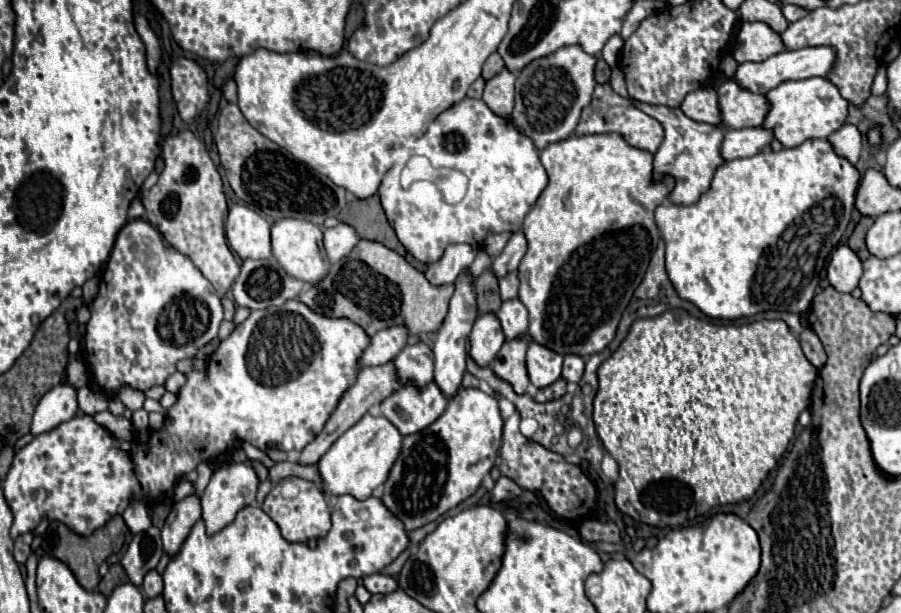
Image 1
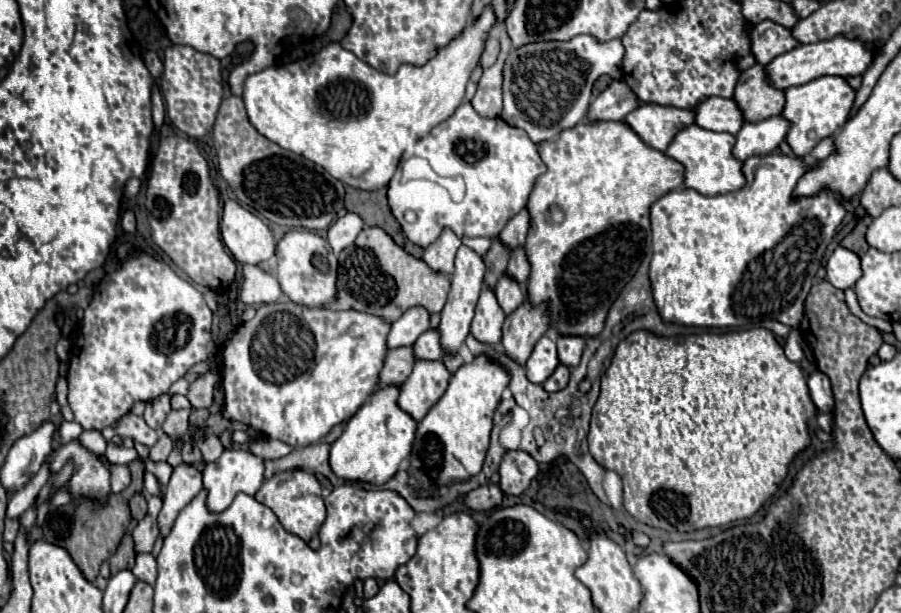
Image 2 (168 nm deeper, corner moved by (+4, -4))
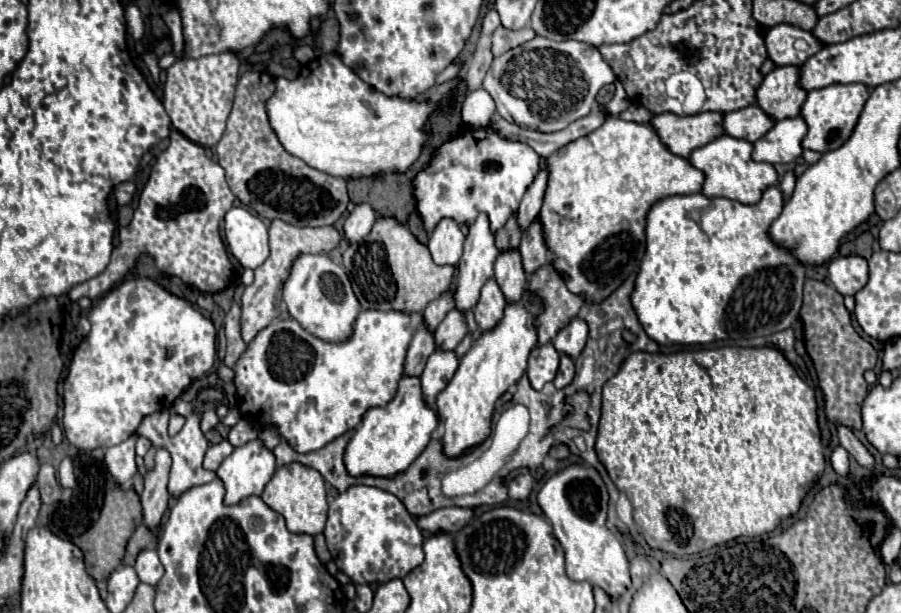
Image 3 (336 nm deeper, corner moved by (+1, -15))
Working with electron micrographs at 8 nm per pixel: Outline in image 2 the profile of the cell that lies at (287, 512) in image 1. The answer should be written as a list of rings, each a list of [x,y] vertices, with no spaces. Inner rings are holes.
[[[305,471],[277,473],[269,481],[263,481],[261,489],[255,493],[255,499],[267,505],[277,515],[279,523],[289,533],[301,537],[303,541],[309,541],[325,521],[325,503],[321,497],[321,485],[311,473],[305,473]]]

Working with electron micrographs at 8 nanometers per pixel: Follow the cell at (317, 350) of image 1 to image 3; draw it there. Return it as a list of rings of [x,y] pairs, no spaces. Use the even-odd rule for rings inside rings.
[[[364,310],[356,318],[354,334],[344,342],[324,342],[312,334],[308,334],[296,320],[276,320],[268,328],[264,328],[254,342],[248,344],[248,350],[236,362],[236,390],[242,398],[242,416],[250,422],[258,420],[262,426],[272,424],[284,440],[298,452],[314,452],[344,432],[356,428],[366,414],[366,410],[374,406],[386,406],[396,390],[398,382],[404,374],[406,350],[412,340],[412,324],[408,312],[398,310]]]

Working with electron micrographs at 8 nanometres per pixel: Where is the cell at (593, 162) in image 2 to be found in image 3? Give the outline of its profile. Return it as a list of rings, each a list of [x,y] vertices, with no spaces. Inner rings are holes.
[[[610,116],[600,128],[596,128],[594,132],[562,146],[554,156],[548,158],[550,164],[550,180],[548,180],[548,188],[546,188],[546,196],[544,196],[544,204],[542,204],[542,224],[546,224],[546,244],[550,244],[550,250],[556,254],[554,264],[558,264],[558,272],[566,272],[566,276],[570,276],[570,292],[582,292],[586,294],[588,302],[602,302],[610,292],[614,292],[630,274],[638,272],[638,264],[642,262],[644,250],[646,250],[646,236],[644,236],[644,224],[646,224],[646,212],[650,210],[650,206],[658,200],[662,200],[664,196],[674,196],[674,194],[696,194],[702,192],[702,184],[704,184],[704,172],[694,168],[686,158],[680,158],[676,154],[672,154],[660,140],[658,132],[654,130],[652,124],[638,124],[638,122],[626,122],[620,120],[616,116]]]

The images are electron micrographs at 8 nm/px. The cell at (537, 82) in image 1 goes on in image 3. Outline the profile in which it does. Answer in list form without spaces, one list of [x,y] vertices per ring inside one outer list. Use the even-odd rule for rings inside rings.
[[[536,36],[494,58],[482,86],[496,100],[498,114],[504,120],[530,130],[556,132],[590,114],[598,90],[612,82],[616,82],[616,76],[594,46],[576,40],[556,42]]]

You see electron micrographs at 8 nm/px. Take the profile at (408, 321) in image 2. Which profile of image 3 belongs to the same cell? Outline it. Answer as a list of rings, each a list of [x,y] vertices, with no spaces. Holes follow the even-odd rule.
[[[450,290],[444,292],[440,298],[432,300],[432,302],[424,308],[424,312],[422,312],[428,328],[430,328],[430,330],[436,330],[436,326],[442,322],[442,318],[444,318],[452,308],[454,308],[454,292],[450,292]]]

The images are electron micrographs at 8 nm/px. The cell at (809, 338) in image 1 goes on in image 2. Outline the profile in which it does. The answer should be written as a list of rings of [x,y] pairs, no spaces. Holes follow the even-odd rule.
[[[813,369],[809,373],[809,391],[811,391],[811,399],[813,403],[817,405],[819,411],[831,411],[833,409],[833,395],[831,395],[831,385],[829,385],[829,377],[819,371],[819,369]]]

